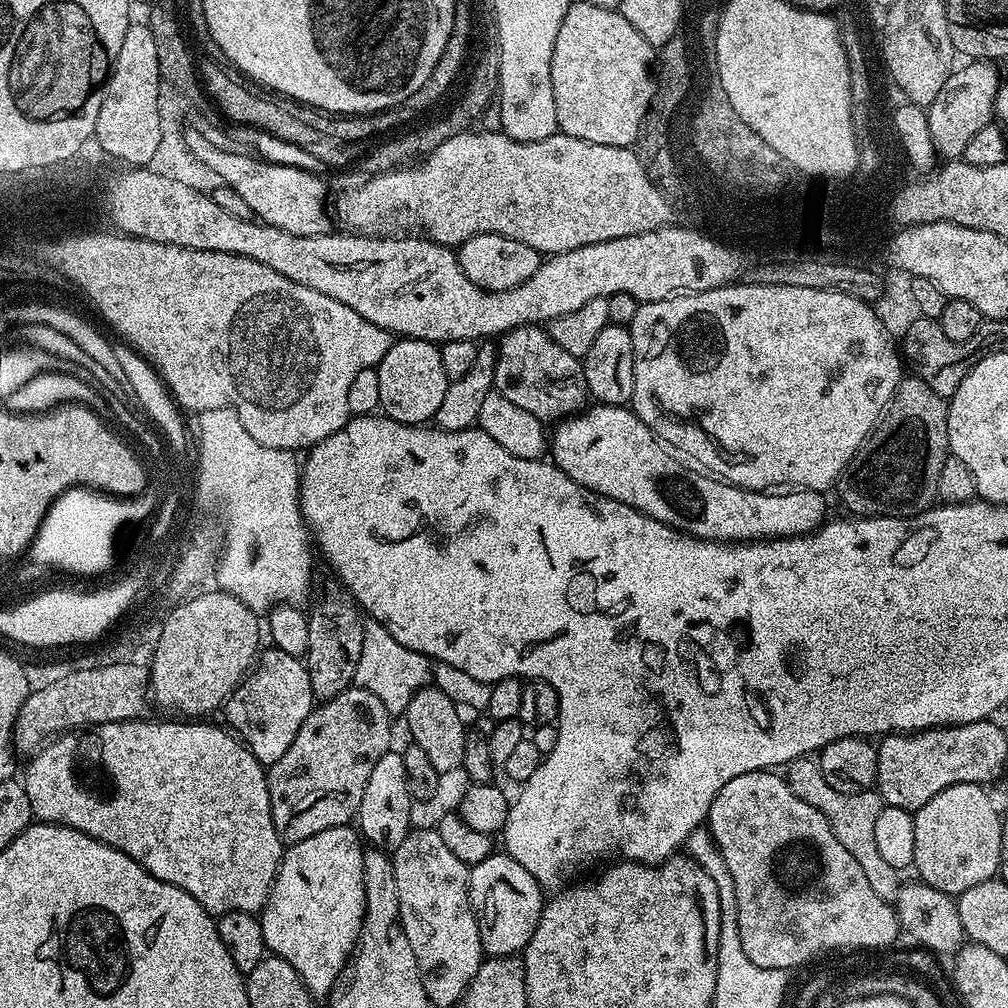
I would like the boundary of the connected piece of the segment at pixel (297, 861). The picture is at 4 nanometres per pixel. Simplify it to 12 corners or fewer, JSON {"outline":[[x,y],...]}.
{"outline":[[343,824],[287,845],[265,949],[331,993],[364,921],[364,848]]}

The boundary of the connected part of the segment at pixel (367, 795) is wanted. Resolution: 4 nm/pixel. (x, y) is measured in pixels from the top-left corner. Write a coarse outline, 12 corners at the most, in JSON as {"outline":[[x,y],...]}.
{"outline":[[390,750],[370,770],[359,835],[395,850],[413,827],[406,762]]}

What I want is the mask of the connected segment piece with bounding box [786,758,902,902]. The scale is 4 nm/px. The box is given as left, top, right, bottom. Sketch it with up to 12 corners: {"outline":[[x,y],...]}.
{"outline":[[812,758],[786,765],[790,790],[828,819],[878,898],[901,873],[874,839],[886,806],[874,790],[842,794]]}

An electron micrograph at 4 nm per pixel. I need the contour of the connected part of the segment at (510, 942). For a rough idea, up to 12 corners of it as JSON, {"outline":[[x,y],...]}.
{"outline":[[506,854],[471,865],[489,957],[523,953],[545,893]]}

